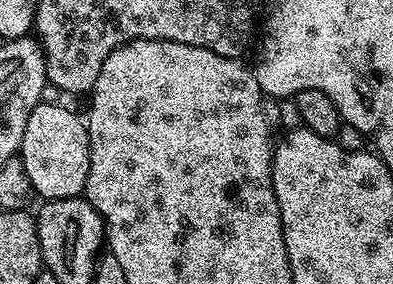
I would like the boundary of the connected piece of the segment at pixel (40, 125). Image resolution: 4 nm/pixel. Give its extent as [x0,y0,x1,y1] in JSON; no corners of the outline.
[20,103,90,200]

